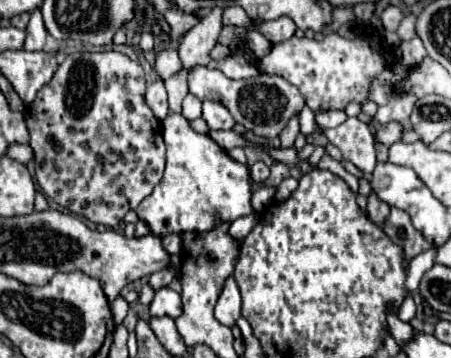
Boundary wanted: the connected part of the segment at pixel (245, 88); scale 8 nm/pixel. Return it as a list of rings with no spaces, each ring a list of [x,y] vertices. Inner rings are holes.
[[[194,66],[188,72],[188,86],[190,86],[190,92],[198,100],[224,102],[238,124],[246,126],[246,130],[252,130],[256,136],[264,136],[264,138],[278,136],[280,130],[290,120],[290,116],[304,108],[304,98],[300,94],[300,90],[296,86],[292,86],[288,80],[284,80],[282,76],[260,74],[256,78],[230,80],[222,72],[210,70],[206,66]]]

